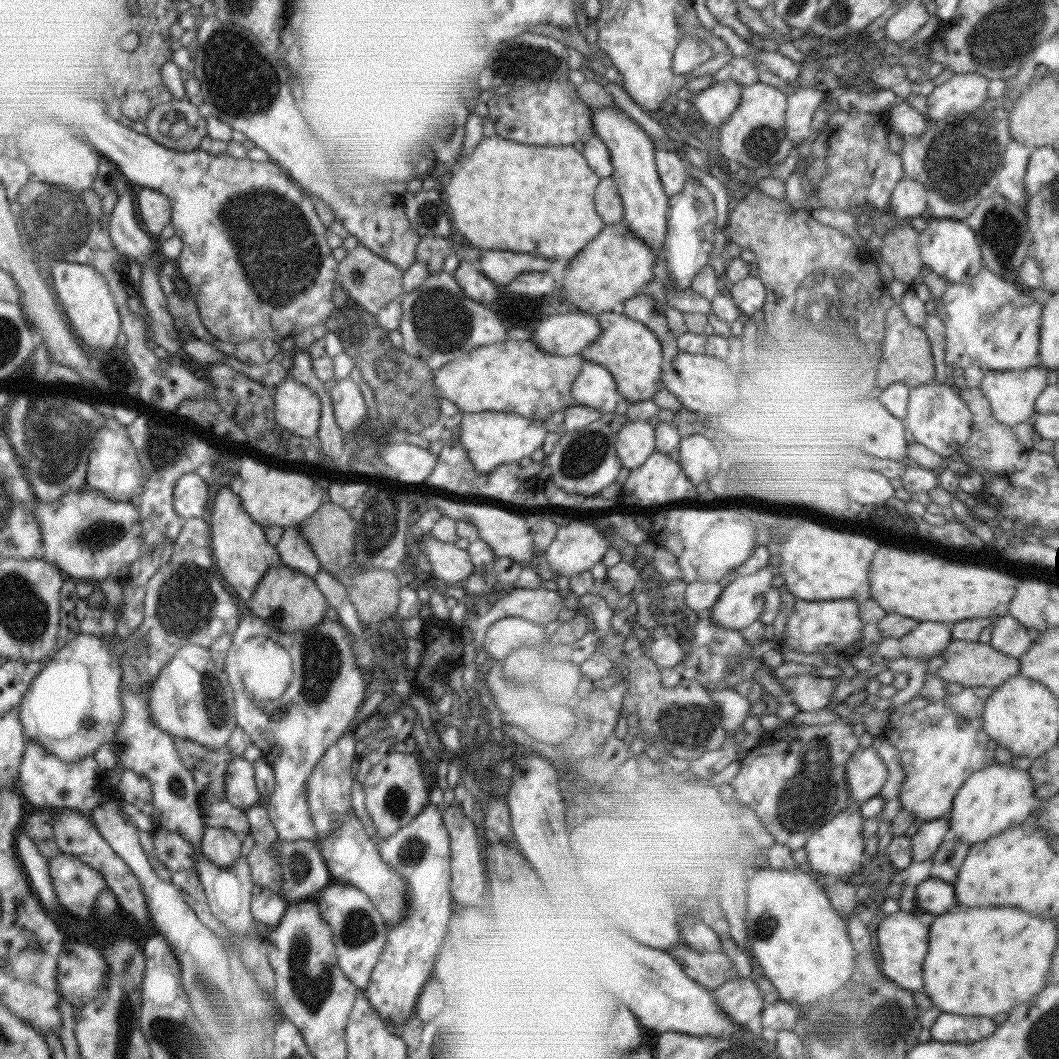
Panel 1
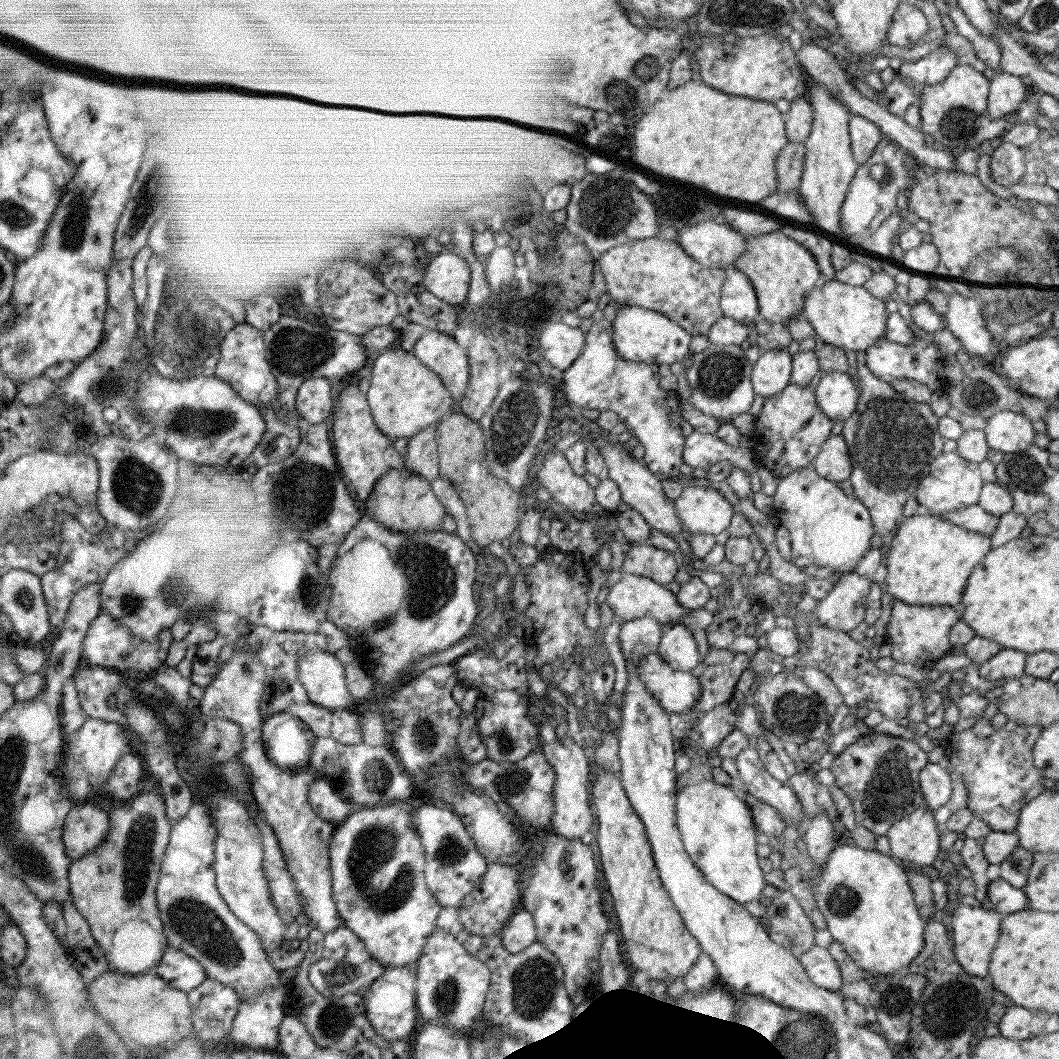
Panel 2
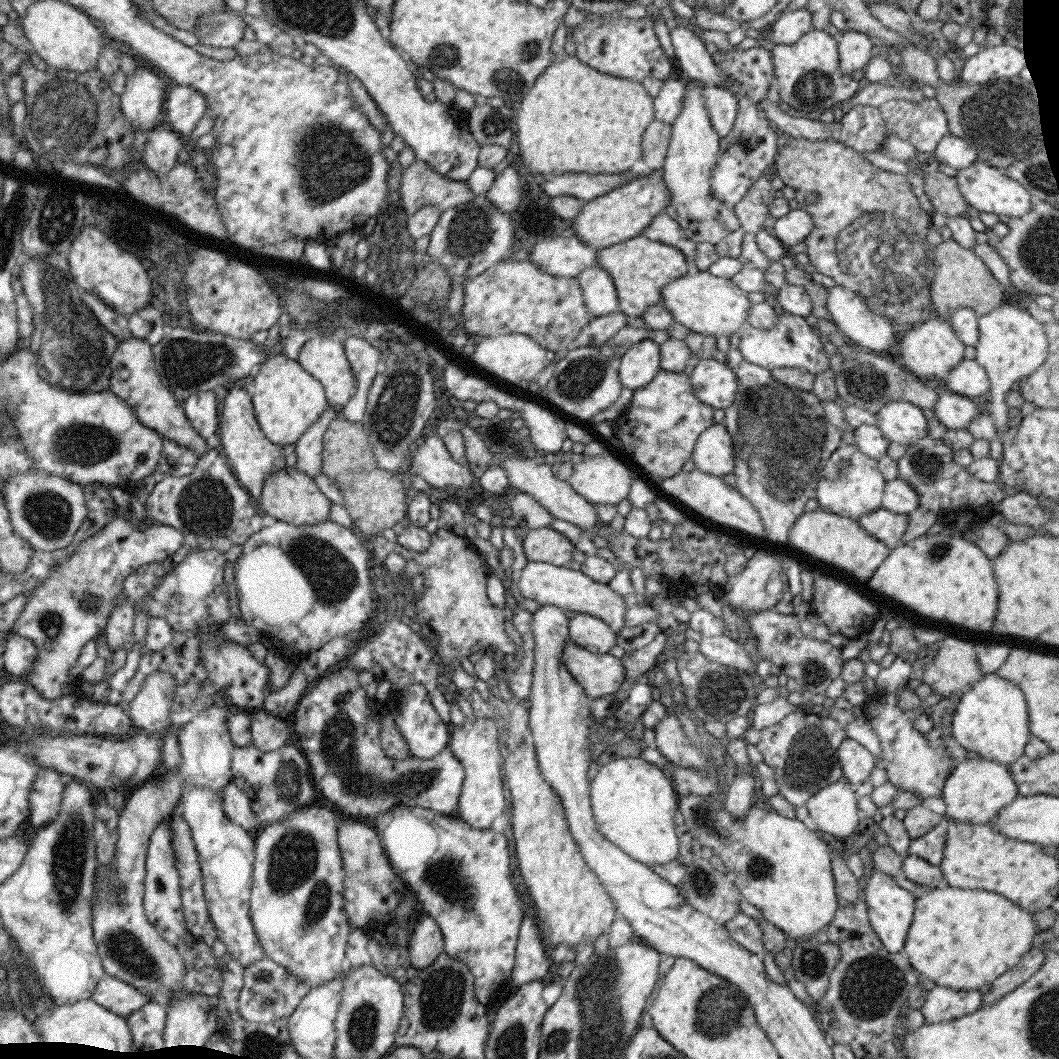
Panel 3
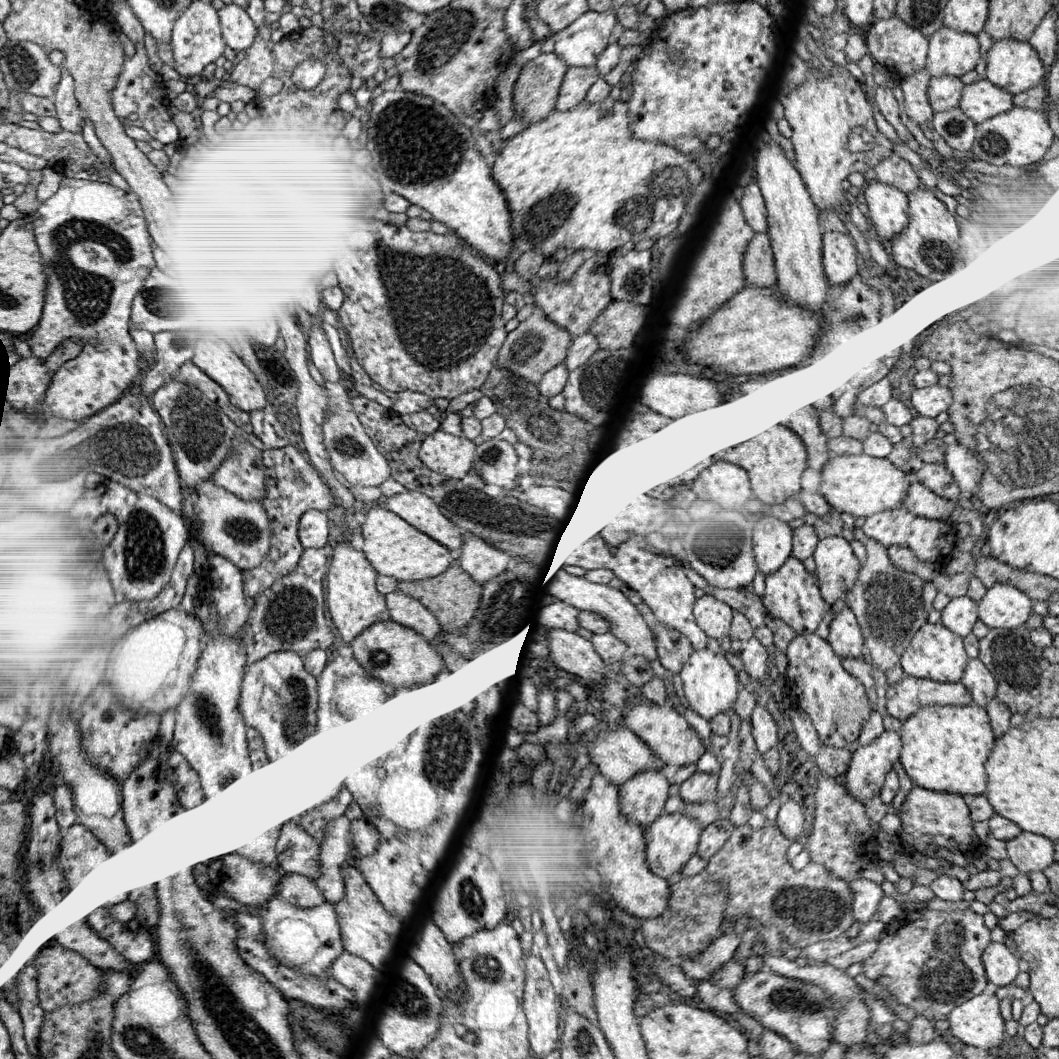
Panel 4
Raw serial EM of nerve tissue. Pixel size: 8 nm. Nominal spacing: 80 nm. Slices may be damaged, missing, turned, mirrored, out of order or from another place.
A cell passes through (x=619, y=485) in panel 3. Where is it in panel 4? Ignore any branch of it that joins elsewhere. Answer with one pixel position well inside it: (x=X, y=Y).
(x=711, y=684)

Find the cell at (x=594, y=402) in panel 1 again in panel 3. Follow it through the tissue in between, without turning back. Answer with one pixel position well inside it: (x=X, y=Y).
(x=600, y=294)

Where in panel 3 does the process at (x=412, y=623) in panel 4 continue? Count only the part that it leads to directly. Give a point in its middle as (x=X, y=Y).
(x=310, y=450)

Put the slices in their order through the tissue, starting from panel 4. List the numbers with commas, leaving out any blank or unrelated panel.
4, 1, 2, 3

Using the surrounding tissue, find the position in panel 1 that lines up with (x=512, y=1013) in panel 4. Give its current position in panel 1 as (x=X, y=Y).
(x=440, y=887)

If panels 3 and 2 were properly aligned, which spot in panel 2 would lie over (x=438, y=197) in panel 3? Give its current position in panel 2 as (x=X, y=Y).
(x=566, y=173)

